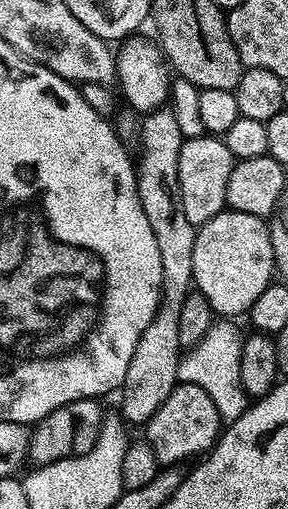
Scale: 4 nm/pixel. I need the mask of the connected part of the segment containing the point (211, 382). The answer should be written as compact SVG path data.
M232 321L213 322L211 329L202 337L202 341L196 347L191 348L180 360L179 382L193 383L198 389L206 389L210 401L218 409L221 420L225 424L238 421L242 413L250 406L250 400L242 389L242 377L240 376L240 345L242 335L236 332Z

